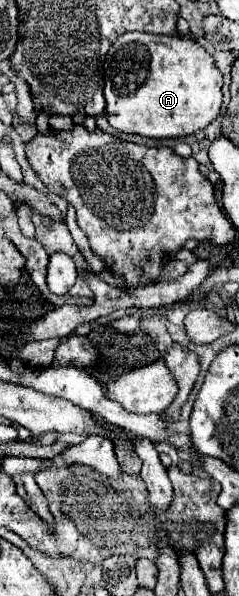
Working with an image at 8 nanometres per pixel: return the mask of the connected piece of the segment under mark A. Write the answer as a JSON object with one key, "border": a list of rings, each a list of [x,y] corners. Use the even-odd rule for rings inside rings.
{"border":[[[127,32],[111,44],[107,60],[103,64],[103,74],[107,100],[105,114],[113,130],[125,134],[139,134],[145,138],[183,138],[197,134],[219,116],[223,78],[213,62],[213,56],[193,38]]]}

